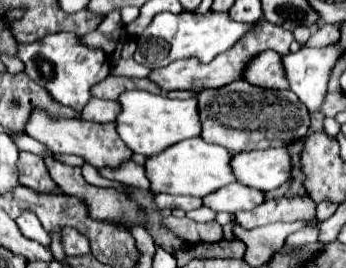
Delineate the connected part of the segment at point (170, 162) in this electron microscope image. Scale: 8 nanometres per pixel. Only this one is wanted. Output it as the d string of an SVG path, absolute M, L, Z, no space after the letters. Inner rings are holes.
M186 139L180 141L166 151L148 157L146 161L146 175L150 179L150 189L156 193L172 193L172 195L190 195L190 197L206 197L230 183L236 183L236 177L232 173L232 155L228 149L206 143L204 139Z

